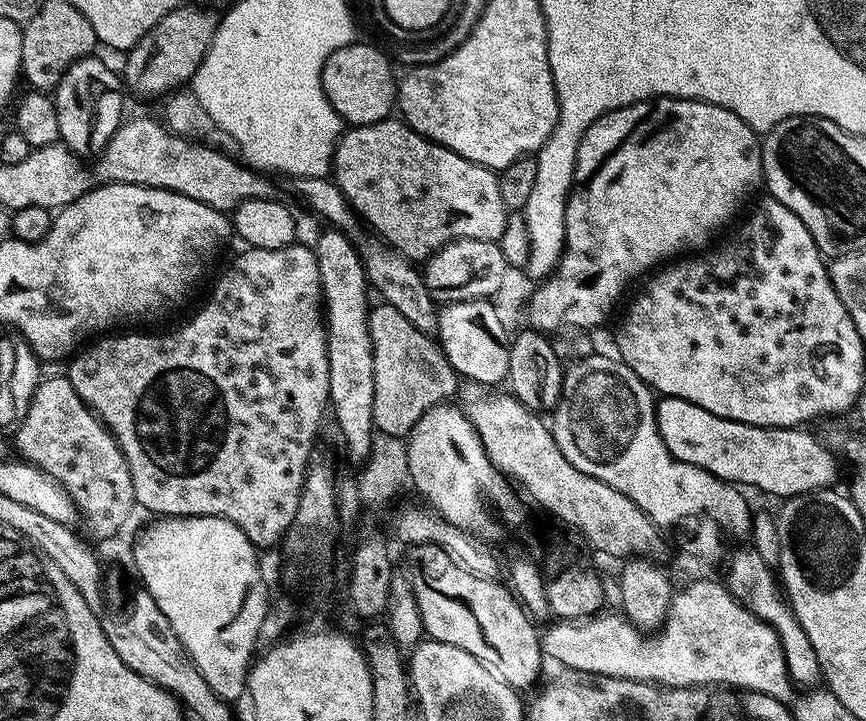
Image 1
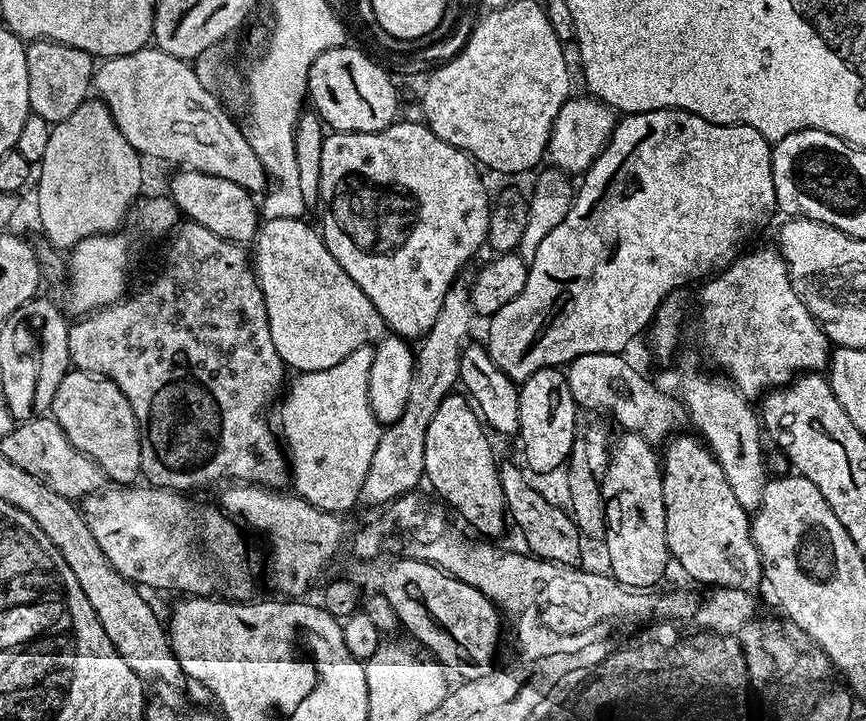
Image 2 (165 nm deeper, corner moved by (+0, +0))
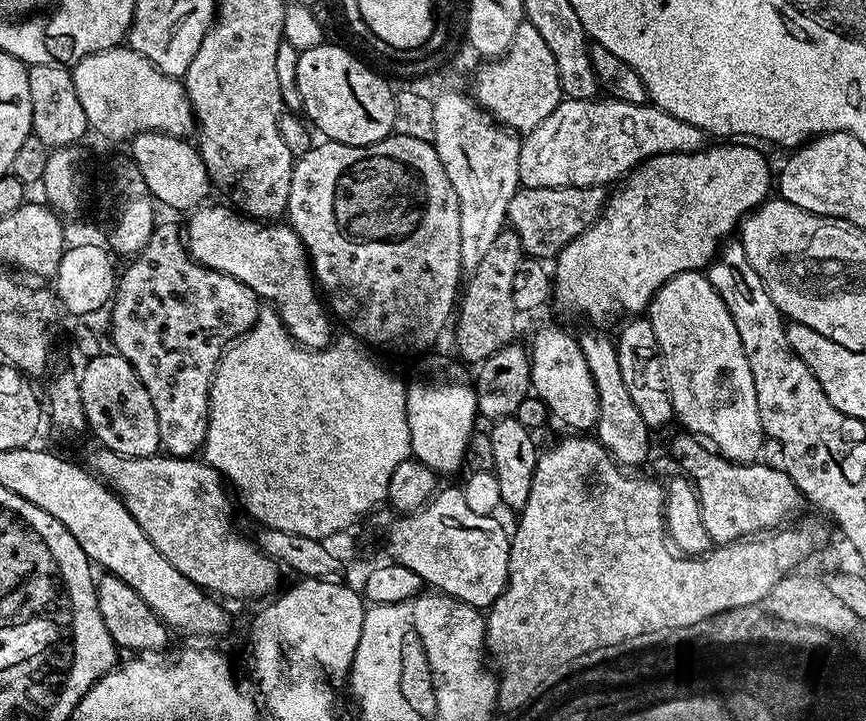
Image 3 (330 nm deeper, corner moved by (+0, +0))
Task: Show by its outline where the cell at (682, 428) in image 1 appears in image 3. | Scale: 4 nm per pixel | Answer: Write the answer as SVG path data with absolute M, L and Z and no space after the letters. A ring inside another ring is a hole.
M548 324L533 334L530 359L531 391L546 405L551 419L561 420L568 430L595 429L598 418L598 394L594 390L594 378L590 378L590 370L586 366L586 360L582 358L579 339Z

